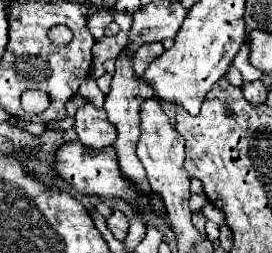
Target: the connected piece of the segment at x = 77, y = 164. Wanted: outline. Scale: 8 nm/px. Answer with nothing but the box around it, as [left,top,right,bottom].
[53,141,137,205]

